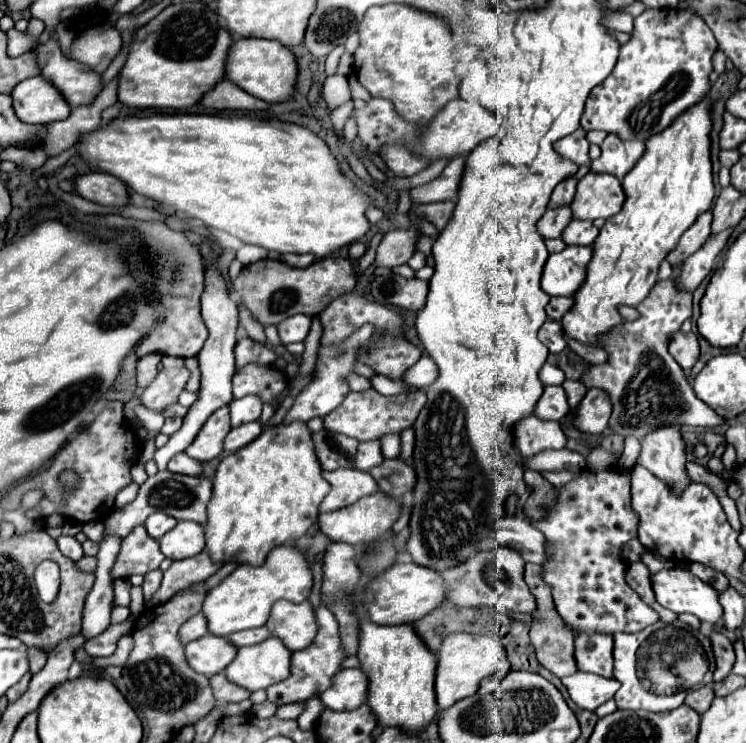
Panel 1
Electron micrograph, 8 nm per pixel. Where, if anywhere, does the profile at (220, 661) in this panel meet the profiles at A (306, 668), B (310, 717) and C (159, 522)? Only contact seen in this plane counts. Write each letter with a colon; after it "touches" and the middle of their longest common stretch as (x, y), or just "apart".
A: apart
B: apart
C: apart

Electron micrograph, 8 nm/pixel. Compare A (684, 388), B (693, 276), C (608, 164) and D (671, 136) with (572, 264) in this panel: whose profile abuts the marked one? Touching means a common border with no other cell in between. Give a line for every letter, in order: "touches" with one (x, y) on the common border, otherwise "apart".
A: apart
B: apart
C: apart
D: touches (586, 271)

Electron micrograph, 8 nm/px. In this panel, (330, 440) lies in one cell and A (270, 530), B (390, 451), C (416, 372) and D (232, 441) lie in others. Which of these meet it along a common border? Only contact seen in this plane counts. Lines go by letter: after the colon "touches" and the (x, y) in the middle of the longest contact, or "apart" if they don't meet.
A: touches (316, 454)
B: apart
C: apart
D: apart

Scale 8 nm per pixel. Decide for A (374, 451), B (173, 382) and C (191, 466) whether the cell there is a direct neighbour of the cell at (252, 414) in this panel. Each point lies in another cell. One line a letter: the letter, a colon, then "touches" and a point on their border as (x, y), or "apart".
A: apart
B: apart
C: apart

